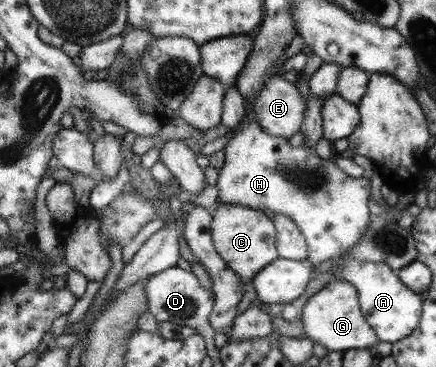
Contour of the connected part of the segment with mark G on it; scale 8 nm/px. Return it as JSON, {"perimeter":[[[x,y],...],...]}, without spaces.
{"perimeter":[[[334,278],[315,292],[300,309],[304,335],[312,342],[326,348],[326,351],[348,351],[352,349],[368,349],[379,336],[367,324],[359,308],[358,293],[353,284]]]}

